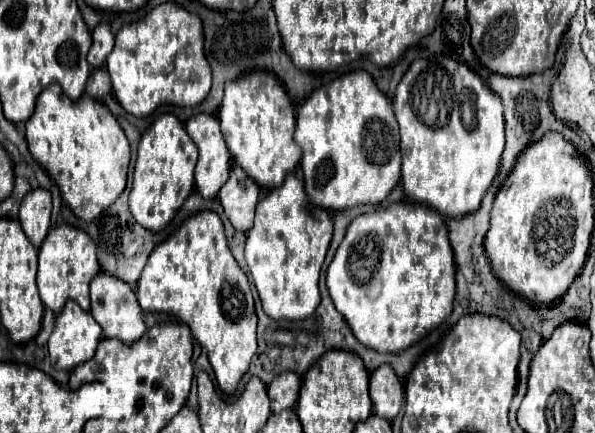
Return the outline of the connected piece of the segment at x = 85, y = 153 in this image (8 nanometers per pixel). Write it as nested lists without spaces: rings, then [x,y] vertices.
[[[59,84],[47,86],[37,98],[33,116],[27,120],[27,144],[31,156],[49,172],[61,190],[61,198],[81,220],[97,218],[119,198],[127,184],[129,142],[109,108],[83,94],[79,100],[67,98]]]

